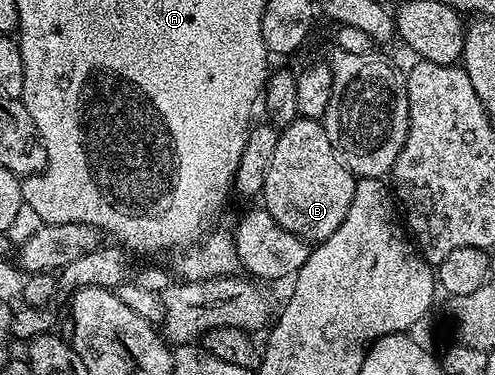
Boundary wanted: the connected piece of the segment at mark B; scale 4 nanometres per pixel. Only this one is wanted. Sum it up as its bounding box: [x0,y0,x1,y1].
[261,116,356,243]

